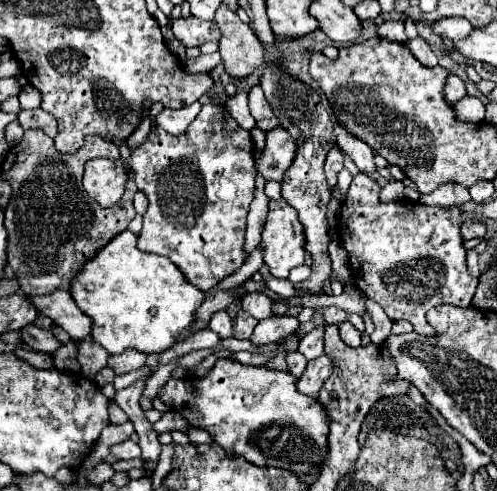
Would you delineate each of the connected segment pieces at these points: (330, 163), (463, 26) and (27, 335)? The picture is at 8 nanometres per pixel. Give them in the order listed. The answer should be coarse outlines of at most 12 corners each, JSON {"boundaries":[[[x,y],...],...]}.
{"boundaries":[[[332,147],[326,155],[326,179],[330,189],[344,167],[344,153]],[[442,17],[432,23],[440,37],[464,39],[472,25],[464,17]],[[36,325],[20,329],[36,351],[54,353],[60,343],[50,329]]]}

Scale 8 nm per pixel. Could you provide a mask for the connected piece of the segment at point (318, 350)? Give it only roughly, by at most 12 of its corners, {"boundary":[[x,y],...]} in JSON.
{"boundary":[[324,327],[310,331],[298,345],[308,359],[324,353]]}

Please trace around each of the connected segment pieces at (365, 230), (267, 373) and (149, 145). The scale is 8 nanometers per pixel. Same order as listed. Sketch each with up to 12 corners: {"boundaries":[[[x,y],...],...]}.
{"boundaries":[[[354,175],[338,219],[354,285],[392,321],[470,307],[462,215],[380,201]],[[222,357],[158,399],[256,467],[310,473],[324,407]],[[222,105],[90,159],[102,207],[134,173],[138,249],[200,291],[242,267],[254,143]]]}

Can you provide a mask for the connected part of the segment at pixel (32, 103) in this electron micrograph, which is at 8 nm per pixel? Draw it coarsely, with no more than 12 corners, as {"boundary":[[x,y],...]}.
{"boundary":[[32,85],[20,91],[20,109],[34,109],[42,103],[40,91]]}

